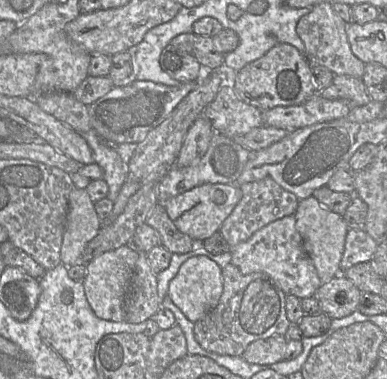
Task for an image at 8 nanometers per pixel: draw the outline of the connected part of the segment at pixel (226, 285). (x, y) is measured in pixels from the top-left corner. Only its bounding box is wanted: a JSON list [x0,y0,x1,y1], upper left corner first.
[194,262,290,356]

